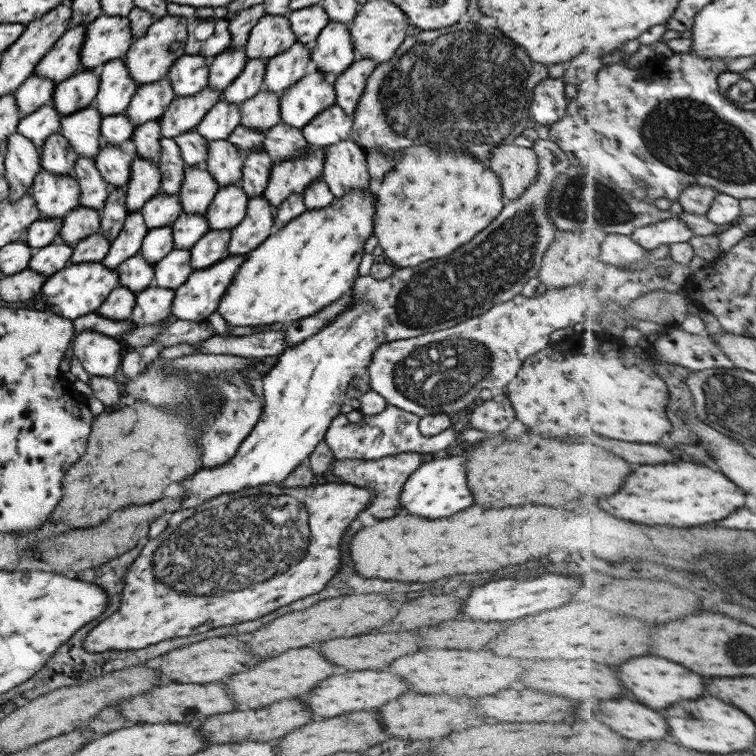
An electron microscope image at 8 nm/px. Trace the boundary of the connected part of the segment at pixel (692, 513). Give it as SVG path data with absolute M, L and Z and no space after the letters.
M673 462L659 466L639 466L633 476L625 482L625 488L617 496L607 500L599 498L599 506L621 520L633 520L639 524L671 524L671 526L703 526L727 518L737 508L745 506L745 492L719 470L693 464L693 462Z

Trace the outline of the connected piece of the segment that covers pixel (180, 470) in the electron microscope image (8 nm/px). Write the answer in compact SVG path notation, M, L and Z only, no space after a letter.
M125 400L117 407L106 409L92 417L85 454L79 458L78 462L75 462L69 469L65 470L65 474L63 474L63 478L61 478L61 494L63 494L63 498L61 498L61 502L57 504L57 508L52 508L48 516L53 518L53 520L61 520L61 522L65 522L65 524L69 524L69 526L73 526L73 528L85 528L85 526L95 526L95 524L99 524L101 520L104 521L112 512L122 509L123 507L129 505L147 505L162 499L163 492L167 490L167 486L169 486L171 482L181 482L181 480L183 481L185 478L192 476L197 470L202 469L201 459L199 459L200 448L196 446L199 436L199 427L193 425L193 419L191 419L191 417L175 415L175 413L171 413L171 411L167 411L167 409L163 409L163 407L153 407L151 403Z

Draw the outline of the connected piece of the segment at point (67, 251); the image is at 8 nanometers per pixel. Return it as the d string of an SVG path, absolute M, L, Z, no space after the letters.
M50 243L44 248L38 248L33 251L27 268L39 272L41 276L48 277L53 272L57 272L68 264L69 257L72 253L72 246L64 243Z

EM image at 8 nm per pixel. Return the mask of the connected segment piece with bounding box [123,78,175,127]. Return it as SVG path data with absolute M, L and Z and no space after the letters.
M166 78L137 86L123 112L127 120L135 127L158 119L175 98L170 87Z

